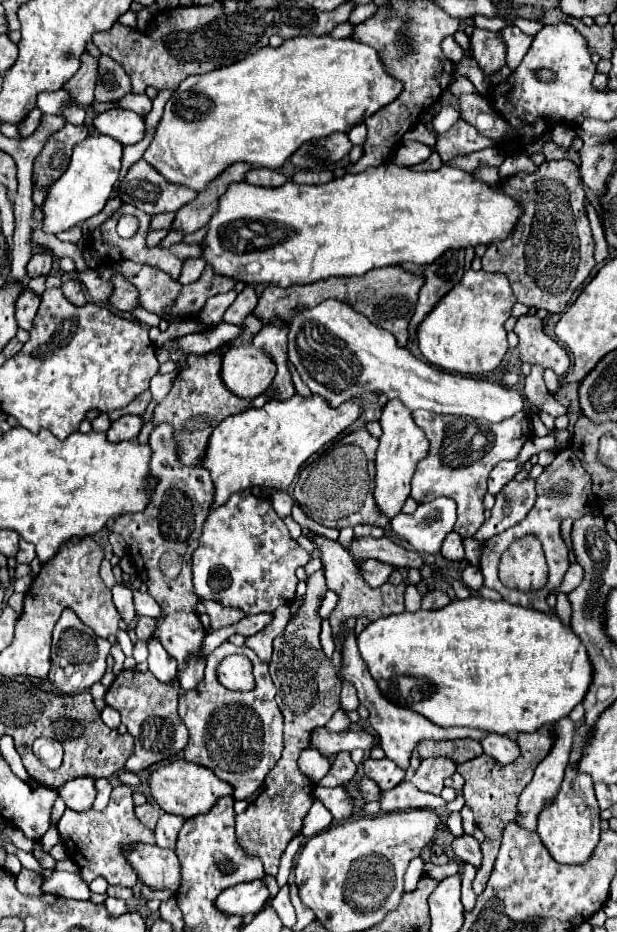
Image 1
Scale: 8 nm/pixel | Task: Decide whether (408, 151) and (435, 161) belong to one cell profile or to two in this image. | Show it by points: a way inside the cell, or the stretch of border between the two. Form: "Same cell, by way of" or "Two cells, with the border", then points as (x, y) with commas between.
Two cells, with the border (409, 167), (414, 166), (415, 164), (420, 164), (421, 162), (425, 162), (425, 160), (427, 160), (427, 158), (429, 158), (429, 156), (434, 151)

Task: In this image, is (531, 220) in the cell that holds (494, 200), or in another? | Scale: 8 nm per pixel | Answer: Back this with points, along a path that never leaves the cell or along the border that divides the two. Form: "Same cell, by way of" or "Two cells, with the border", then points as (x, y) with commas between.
Two cells, with the border (486, 245), (504, 240), (514, 230), (517, 220), (522, 216), (521, 206), (510, 196), (499, 192), (498, 187)

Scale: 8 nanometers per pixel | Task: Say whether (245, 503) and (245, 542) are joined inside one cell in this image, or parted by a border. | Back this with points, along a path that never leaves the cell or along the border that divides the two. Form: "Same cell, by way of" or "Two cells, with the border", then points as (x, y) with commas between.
Same cell, by way of (242, 518)

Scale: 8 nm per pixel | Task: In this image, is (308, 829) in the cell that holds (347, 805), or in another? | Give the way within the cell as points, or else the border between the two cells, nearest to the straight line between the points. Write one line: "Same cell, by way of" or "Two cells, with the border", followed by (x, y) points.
Two cells, with the border (314, 801), (322, 802), (325, 805), (325, 808), (327, 808), (327, 810), (329, 810), (329, 812), (331, 812), (331, 814), (333, 815), (334, 822)

